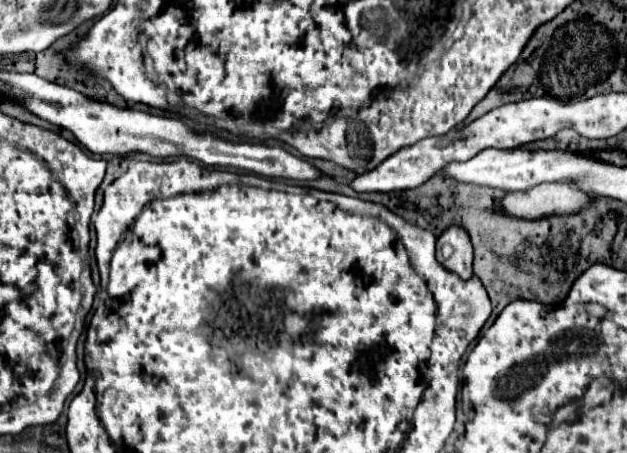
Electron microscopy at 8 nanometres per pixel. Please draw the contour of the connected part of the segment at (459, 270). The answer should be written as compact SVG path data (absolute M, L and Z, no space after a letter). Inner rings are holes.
M456 225L448 227L442 233L442 237L438 239L436 259L444 269L456 273L464 281L474 275L472 273L472 243L468 239L468 233L460 231L460 227L456 227ZM444 245L452 247L452 253L448 257L444 257L444 251L442 251Z

